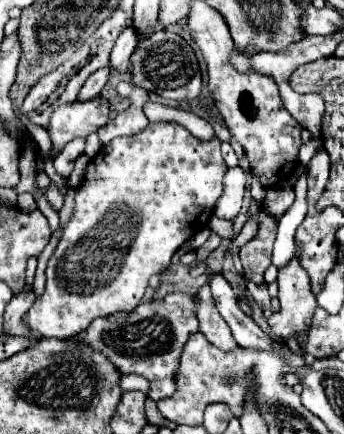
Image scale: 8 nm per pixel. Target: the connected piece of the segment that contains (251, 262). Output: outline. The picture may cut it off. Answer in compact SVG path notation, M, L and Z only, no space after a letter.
M256 204L250 206L250 214L252 214L252 218L260 218L260 230L252 242L248 242L240 248L238 256L244 266L244 278L254 284L262 284L264 272L270 266L272 244L276 240L276 222L274 222L274 218L268 218L262 212L262 208Z

